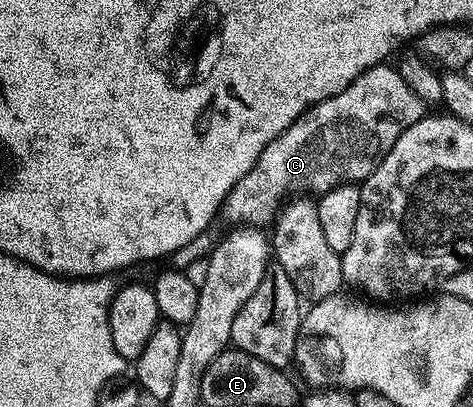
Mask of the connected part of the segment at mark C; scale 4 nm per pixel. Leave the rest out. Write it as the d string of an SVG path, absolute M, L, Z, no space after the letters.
M393 65L368 68L368 72L352 80L344 92L305 110L284 133L268 144L268 148L264 148L264 152L260 152L256 164L234 185L232 192L228 192L224 218L226 214L230 226L234 228L266 228L277 219L278 211L291 196L321 196L337 186L365 182L382 163L384 156L388 156L392 144L396 144L396 140L409 126L419 122L427 110L427 103L422 102L412 88L408 88L408 84L404 84Z

